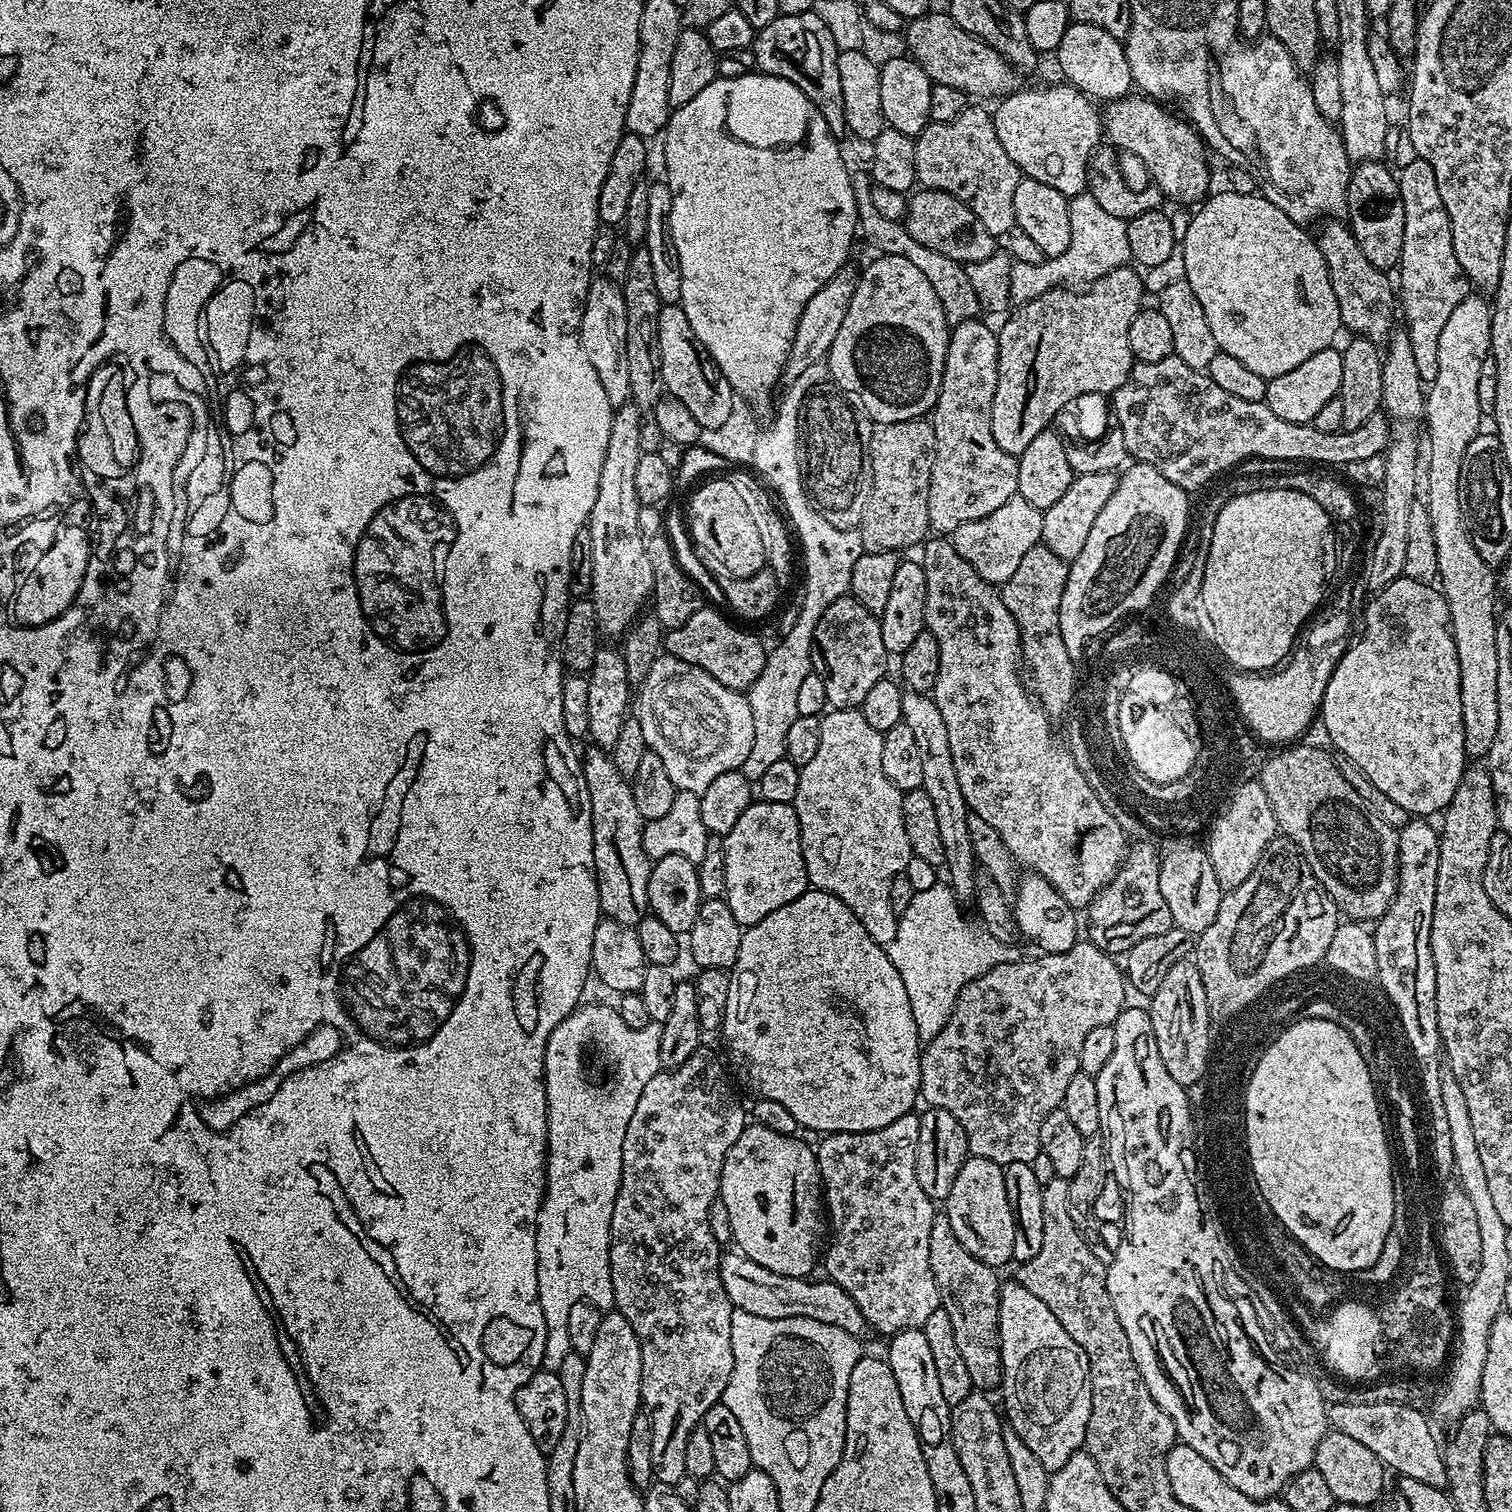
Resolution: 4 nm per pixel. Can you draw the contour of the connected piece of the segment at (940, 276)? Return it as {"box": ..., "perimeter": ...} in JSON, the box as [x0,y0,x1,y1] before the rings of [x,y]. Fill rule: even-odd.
{"box":[851,171,982,326],"perimeter":[[[853,171],[851,177],[854,198],[856,199],[858,232],[862,240],[864,236],[865,242],[870,247],[877,248],[875,250],[877,253],[885,256],[901,256],[906,258],[906,262],[918,266],[918,270],[922,270],[922,274],[926,274],[930,286],[934,286],[934,294],[938,294],[938,302],[942,302],[942,310],[946,314],[949,325],[955,326],[967,320],[977,319],[982,312],[981,304],[965,267],[957,263],[956,260],[946,258],[946,254],[938,254],[938,250],[930,250],[930,246],[922,246],[922,242],[910,238],[910,234],[904,229],[901,221],[891,220],[881,215],[871,198],[874,185],[871,175],[867,171]]]}

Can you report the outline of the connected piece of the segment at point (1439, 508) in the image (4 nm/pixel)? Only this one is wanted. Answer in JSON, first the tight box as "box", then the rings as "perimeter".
{"box":[1424,294,1498,758],"perimeter":[[[1470,294],[1454,306],[1450,318],[1446,318],[1446,326],[1442,326],[1442,334],[1438,334],[1438,378],[1430,382],[1424,402],[1424,420],[1428,424],[1426,503],[1430,526],[1434,526],[1434,542],[1438,545],[1438,584],[1448,604],[1452,637],[1458,650],[1464,755],[1468,758],[1487,757],[1498,731],[1498,576],[1493,565],[1482,562],[1482,554],[1474,550],[1464,519],[1465,507],[1460,491],[1460,471],[1466,446],[1470,446],[1482,428],[1478,373],[1482,370],[1482,362],[1490,359],[1491,317],[1492,305],[1480,294]]]}

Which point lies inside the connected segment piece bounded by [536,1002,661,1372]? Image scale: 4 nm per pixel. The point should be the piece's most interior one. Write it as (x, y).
(587, 1122)

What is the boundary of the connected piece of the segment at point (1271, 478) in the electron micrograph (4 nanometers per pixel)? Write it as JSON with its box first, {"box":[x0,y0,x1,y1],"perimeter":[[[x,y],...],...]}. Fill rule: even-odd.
{"box":[1184,470,1356,537],"perimeter":[[[1297,470],[1277,476],[1274,474],[1250,474],[1249,476],[1232,474],[1233,476],[1217,479],[1199,489],[1191,497],[1188,506],[1188,528],[1184,532],[1184,537],[1192,536],[1192,532],[1196,532],[1196,536],[1208,536],[1208,524],[1214,524],[1213,520],[1208,520],[1208,516],[1218,518],[1218,514],[1222,510],[1222,506],[1226,506],[1226,502],[1230,502],[1242,494],[1254,494],[1258,490],[1272,490],[1272,484],[1280,484],[1280,490],[1298,490],[1310,498],[1314,498],[1314,502],[1318,502],[1318,506],[1322,506],[1322,510],[1326,510],[1326,514],[1332,517],[1333,521],[1355,521],[1356,500],[1352,497],[1351,490],[1353,491],[1353,489],[1343,479],[1341,479],[1342,481],[1335,480],[1334,477],[1323,476],[1320,472],[1323,471]]]}

